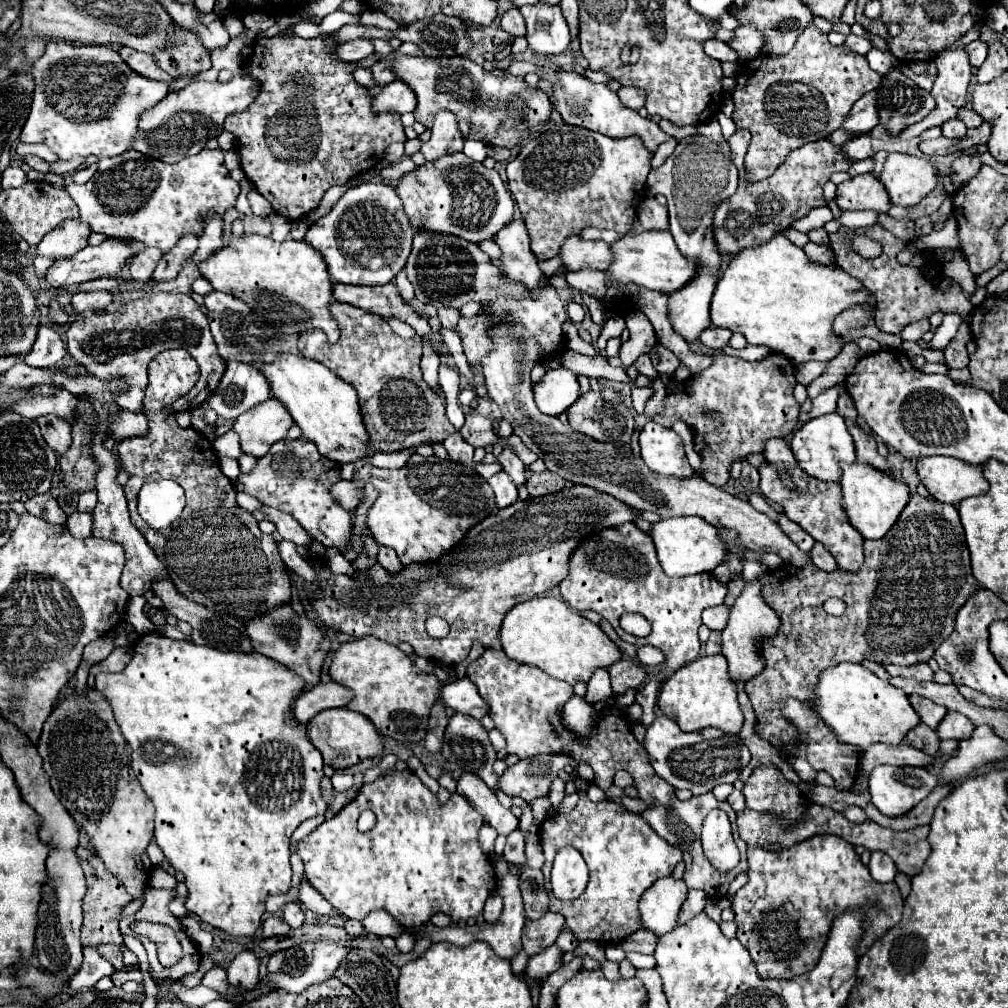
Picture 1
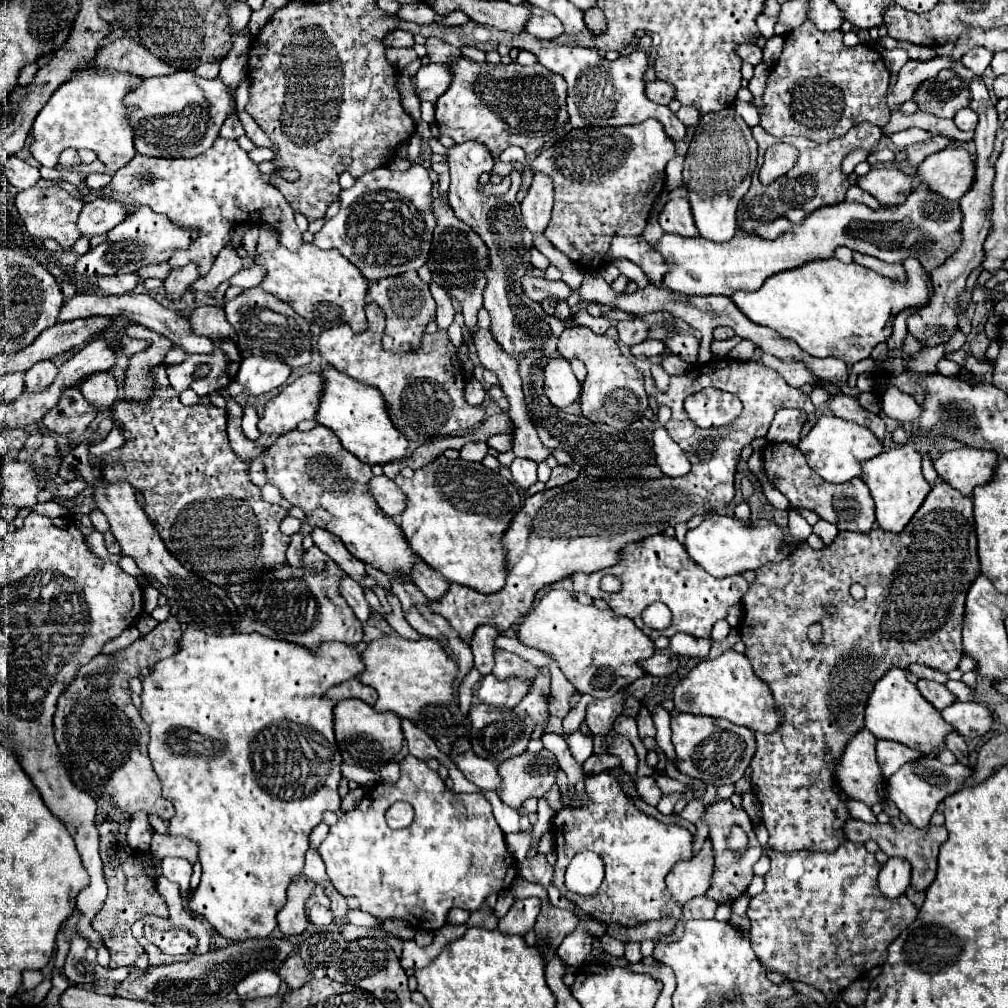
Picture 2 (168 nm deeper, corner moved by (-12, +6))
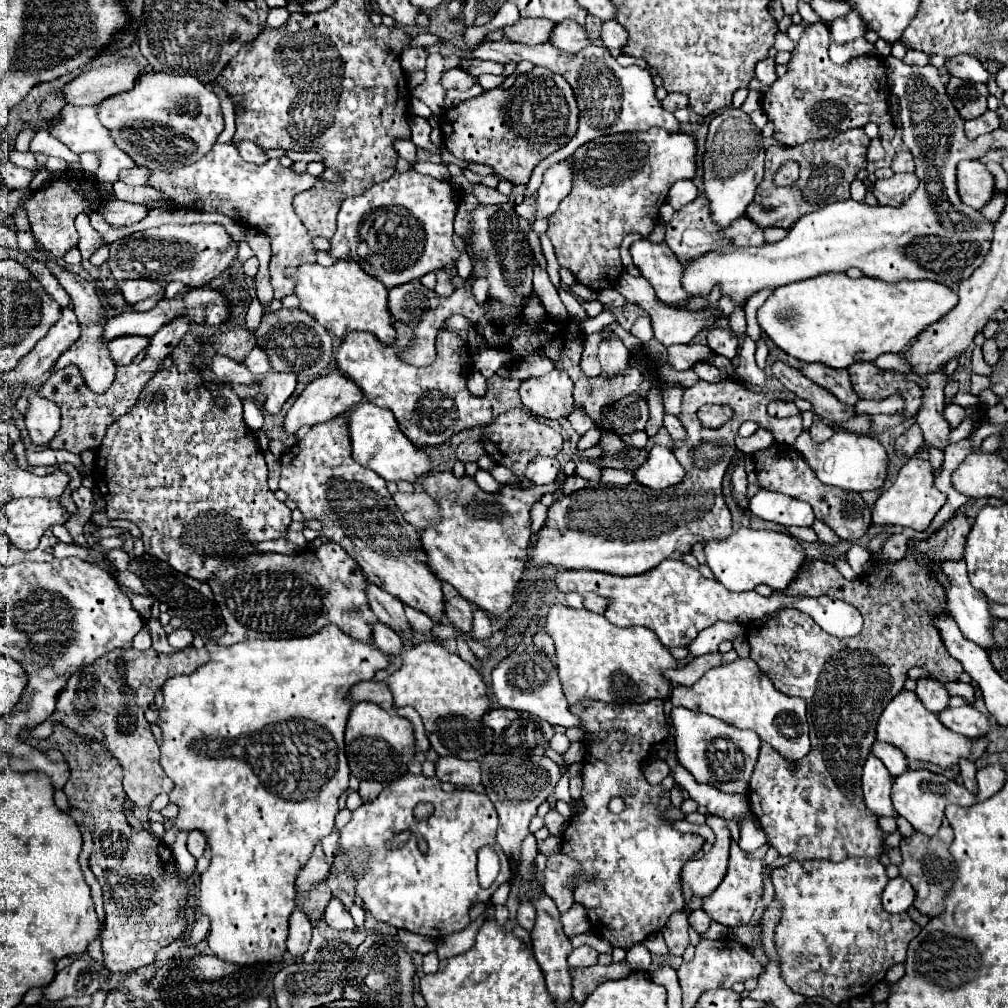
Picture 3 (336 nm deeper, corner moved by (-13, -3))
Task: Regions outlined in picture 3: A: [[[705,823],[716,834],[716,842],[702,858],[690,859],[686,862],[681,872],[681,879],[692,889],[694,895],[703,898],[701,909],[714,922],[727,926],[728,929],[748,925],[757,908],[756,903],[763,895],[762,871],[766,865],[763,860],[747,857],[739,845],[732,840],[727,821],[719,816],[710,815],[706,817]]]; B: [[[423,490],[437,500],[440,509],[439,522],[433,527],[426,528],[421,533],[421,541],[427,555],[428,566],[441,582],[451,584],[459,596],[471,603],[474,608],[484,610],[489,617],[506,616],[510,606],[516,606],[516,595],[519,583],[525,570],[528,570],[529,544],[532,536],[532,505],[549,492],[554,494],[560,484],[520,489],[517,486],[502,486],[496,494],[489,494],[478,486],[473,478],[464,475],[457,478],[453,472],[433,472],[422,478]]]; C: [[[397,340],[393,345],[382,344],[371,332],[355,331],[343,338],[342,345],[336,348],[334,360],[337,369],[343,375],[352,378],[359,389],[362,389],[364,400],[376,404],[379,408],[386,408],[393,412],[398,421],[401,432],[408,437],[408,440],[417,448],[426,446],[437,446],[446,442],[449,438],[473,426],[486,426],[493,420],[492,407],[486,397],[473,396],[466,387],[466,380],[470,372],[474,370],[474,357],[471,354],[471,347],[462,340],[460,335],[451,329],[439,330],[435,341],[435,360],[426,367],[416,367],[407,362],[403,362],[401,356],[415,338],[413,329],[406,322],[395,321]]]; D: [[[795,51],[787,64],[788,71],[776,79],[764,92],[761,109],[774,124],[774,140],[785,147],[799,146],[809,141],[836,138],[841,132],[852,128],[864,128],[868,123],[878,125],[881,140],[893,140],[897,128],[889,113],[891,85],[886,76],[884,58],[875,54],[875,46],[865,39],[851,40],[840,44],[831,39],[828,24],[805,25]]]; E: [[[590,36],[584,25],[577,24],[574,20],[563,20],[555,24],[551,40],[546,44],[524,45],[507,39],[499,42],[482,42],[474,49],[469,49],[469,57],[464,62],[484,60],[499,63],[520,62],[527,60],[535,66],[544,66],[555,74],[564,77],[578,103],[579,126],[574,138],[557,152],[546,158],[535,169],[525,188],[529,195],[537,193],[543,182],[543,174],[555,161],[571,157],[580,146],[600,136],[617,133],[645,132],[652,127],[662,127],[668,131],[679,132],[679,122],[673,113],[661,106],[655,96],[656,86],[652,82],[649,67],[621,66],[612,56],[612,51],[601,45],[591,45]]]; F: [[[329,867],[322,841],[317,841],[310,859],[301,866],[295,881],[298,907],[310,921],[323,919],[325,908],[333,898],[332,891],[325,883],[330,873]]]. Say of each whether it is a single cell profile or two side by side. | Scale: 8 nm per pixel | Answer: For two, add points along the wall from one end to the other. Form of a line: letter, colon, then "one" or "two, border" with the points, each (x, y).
A: two, border (732, 840), (728, 850), (726, 873), (717, 886), (703, 899)
B: one
C: one
D: two, border (831, 39), (829, 41), (828, 57), (834, 63), (844, 63), (856, 55), (874, 54)
E: two, border (548, 43), (573, 53), (583, 50), (590, 45)
F: two, border (324, 881), (316, 882), (298, 897)

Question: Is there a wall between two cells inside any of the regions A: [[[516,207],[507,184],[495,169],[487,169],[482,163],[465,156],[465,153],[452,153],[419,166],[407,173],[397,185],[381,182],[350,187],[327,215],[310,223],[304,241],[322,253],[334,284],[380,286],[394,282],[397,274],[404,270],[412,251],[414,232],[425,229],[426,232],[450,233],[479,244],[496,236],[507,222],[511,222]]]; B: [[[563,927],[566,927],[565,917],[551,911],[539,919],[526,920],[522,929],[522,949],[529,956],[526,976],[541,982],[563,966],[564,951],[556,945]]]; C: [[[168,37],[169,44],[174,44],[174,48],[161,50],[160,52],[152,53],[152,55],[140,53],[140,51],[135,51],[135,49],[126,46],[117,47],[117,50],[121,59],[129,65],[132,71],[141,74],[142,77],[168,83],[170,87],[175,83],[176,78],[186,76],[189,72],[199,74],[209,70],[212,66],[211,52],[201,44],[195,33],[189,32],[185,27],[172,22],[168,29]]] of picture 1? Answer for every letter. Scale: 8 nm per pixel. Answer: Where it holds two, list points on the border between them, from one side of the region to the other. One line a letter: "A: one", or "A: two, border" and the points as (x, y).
A: two, border (396, 185), (397, 196), (414, 231)
B: two, border (555, 944), (553, 943), (529, 957)
C: two, border (152, 55), (156, 64), (175, 78)

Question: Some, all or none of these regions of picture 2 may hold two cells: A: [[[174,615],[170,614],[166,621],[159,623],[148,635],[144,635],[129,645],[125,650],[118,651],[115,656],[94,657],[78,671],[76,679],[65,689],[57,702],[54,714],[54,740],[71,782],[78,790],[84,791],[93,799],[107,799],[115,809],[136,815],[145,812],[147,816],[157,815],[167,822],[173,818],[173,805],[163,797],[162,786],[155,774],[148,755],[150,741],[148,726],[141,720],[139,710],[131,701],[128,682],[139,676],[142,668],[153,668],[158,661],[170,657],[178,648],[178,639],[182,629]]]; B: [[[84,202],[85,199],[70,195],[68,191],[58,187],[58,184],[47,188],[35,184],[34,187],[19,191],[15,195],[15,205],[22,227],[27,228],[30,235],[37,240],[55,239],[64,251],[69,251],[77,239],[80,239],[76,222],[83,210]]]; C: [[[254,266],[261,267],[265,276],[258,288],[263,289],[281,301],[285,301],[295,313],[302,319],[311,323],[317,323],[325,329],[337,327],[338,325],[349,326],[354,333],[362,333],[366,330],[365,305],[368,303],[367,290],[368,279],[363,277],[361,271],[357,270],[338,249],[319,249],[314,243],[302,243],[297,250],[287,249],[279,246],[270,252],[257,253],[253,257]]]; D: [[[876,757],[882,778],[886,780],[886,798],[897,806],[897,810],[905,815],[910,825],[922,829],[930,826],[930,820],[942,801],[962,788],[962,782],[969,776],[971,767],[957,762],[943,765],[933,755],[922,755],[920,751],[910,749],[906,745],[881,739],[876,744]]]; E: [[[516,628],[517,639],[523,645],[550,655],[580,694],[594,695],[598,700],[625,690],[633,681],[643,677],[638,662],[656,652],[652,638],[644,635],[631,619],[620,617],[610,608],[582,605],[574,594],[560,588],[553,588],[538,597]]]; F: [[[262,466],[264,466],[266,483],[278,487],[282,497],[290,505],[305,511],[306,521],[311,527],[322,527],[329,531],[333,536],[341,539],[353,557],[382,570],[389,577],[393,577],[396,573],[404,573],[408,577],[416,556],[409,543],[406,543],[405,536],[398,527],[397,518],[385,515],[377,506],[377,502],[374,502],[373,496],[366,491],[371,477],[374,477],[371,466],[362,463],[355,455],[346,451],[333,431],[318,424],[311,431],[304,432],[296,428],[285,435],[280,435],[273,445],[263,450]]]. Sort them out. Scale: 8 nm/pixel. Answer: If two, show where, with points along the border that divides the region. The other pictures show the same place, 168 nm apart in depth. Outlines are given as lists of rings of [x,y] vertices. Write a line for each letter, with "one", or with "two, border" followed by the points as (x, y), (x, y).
A: one
B: one
C: one
D: two, border (922, 755), (906, 761), (886, 780)
E: one
F: one

